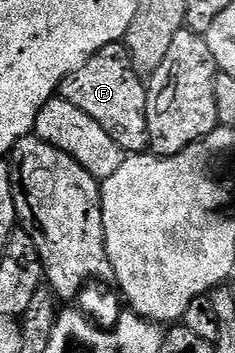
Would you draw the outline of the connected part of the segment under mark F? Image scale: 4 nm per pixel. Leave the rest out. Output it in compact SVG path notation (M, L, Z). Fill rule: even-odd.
M123 43L102 46L102 50L98 50L70 74L66 74L66 78L60 80L58 96L59 99L70 102L70 106L78 106L78 110L90 114L90 118L94 118L94 122L98 122L102 130L106 130L106 134L110 134L110 138L114 138L114 142L122 146L125 154L140 154L148 148L148 127L146 126L148 89L145 81L134 70L128 49Z

